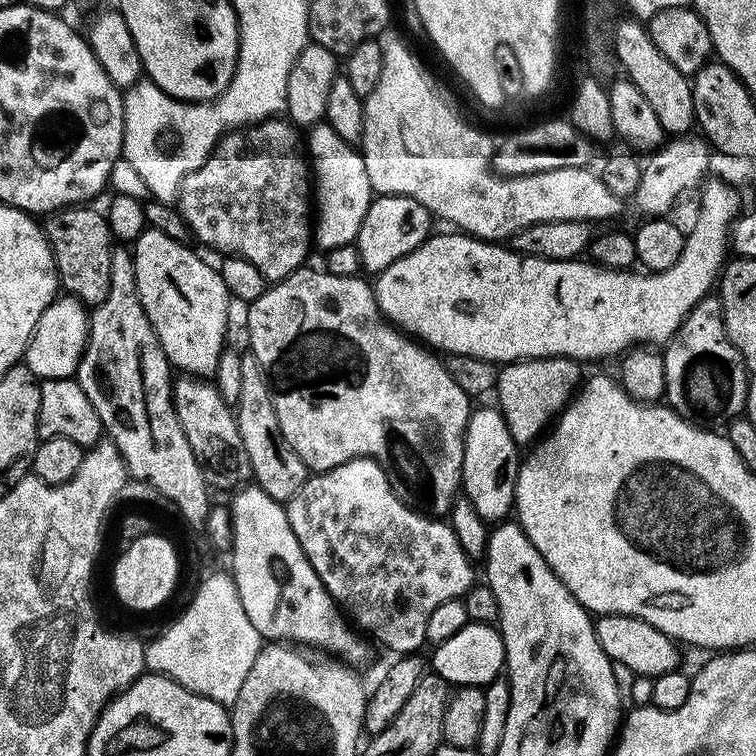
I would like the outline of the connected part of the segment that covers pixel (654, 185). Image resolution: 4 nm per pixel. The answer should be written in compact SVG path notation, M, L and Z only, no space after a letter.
M672 138L663 146L655 149L643 161L642 182L638 182L638 190L634 197L636 208L648 218L660 218L676 204L676 199L687 188L699 189L705 183L708 172L708 152L710 148L703 139L688 140L692 138Z

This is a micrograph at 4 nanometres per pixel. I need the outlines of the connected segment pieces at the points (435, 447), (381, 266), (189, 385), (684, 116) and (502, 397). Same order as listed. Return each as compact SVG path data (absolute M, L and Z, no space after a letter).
M302 266L298 271L291 272L290 275L286 277L285 280L273 283L269 286L264 293L262 298L251 301L247 305L248 308L248 340L252 343L252 348L250 348L251 356L258 361L261 370L264 372L265 376L268 378L268 387L272 390L272 401L274 402L274 414L278 414L278 426L282 426L282 434L286 438L286 442L290 442L290 446L298 454L298 458L302 458L302 462L311 470L313 473L317 472L329 472L334 466L342 466L348 460L354 460L357 456L371 456L373 458L383 457L383 452L387 453L390 446L398 446L400 453L394 457L394 460L402 460L404 466L408 468L408 472L414 476L414 480L418 482L420 486L420 492L422 492L422 497L426 496L428 501L423 504L423 507L427 509L433 517L444 518L447 517L448 513L452 511L452 502L456 499L458 493L461 491L462 485L460 482L460 467L462 466L462 458L464 457L464 431L468 425L468 414L470 411L470 398L464 391L454 383L454 378L450 378L447 367L443 363L440 364L435 360L433 353L429 351L427 347L421 346L415 339L409 338L401 329L393 326L386 319L383 312L381 312L378 302L376 301L376 294L371 283L368 284L364 281L364 278L360 276L335 276L330 274L327 270L321 270L320 272L316 268L308 268L309 266Z
M377 195L366 210L366 218L362 218L362 226L354 241L363 271L382 273L394 262L398 262L398 258L410 254L433 235L432 223L434 217L426 206L422 206L422 202L409 196Z
M180 374L172 381L172 401L178 414L178 422L182 422L182 430L186 434L186 442L190 442L190 450L194 450L194 458L198 458L200 468L204 471L204 479L213 489L231 493L239 490L252 480L250 458L246 458L246 446L242 446L242 434L238 434L236 413L233 405L227 404L222 394L216 389L211 379Z
M635 18L617 19L614 34L614 50L618 54L618 62L623 75L642 90L642 94L650 101L650 107L658 122L662 122L665 133L688 134L693 131L696 123L694 114L694 98L692 97L692 82L689 77L682 74L682 70L674 67L674 62L669 62L662 55L662 50L654 46L654 38L650 38L647 23Z
M543 356L537 360L514 360L497 371L495 403L506 418L506 426L510 426L510 434L518 446L539 441L549 425L568 407L568 401L582 380L580 368L577 361L565 356Z

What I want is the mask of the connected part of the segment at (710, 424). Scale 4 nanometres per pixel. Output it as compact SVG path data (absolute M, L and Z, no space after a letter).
M719 295L701 298L662 351L666 362L666 404L684 420L705 430L720 430L745 411L750 373L742 354L726 334Z

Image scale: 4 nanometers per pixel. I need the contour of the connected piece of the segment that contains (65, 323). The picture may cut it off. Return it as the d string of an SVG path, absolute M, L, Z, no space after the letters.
M64 294L52 301L42 318L38 318L38 326L34 326L34 334L22 357L23 363L37 378L67 380L75 377L88 341L89 315L89 309L74 296Z

